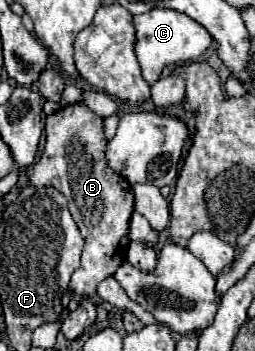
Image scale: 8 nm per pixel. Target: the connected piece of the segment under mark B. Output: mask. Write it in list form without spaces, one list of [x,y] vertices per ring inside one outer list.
[[[82,102],[62,106],[54,114],[46,116],[44,132],[46,132],[46,144],[44,144],[44,150],[42,150],[38,162],[32,166],[28,182],[32,186],[38,186],[38,188],[40,186],[52,186],[66,196],[68,210],[70,210],[72,218],[76,220],[78,228],[86,240],[84,252],[82,252],[82,266],[72,274],[70,288],[78,296],[92,298],[96,294],[98,284],[104,278],[112,276],[116,272],[116,268],[126,260],[126,252],[128,252],[128,244],[130,244],[128,222],[130,222],[130,216],[134,212],[134,194],[130,190],[130,184],[124,178],[118,178],[118,174],[114,174],[106,166],[106,162],[104,162],[106,136],[102,130],[102,118],[96,116],[88,106],[82,106]]]

